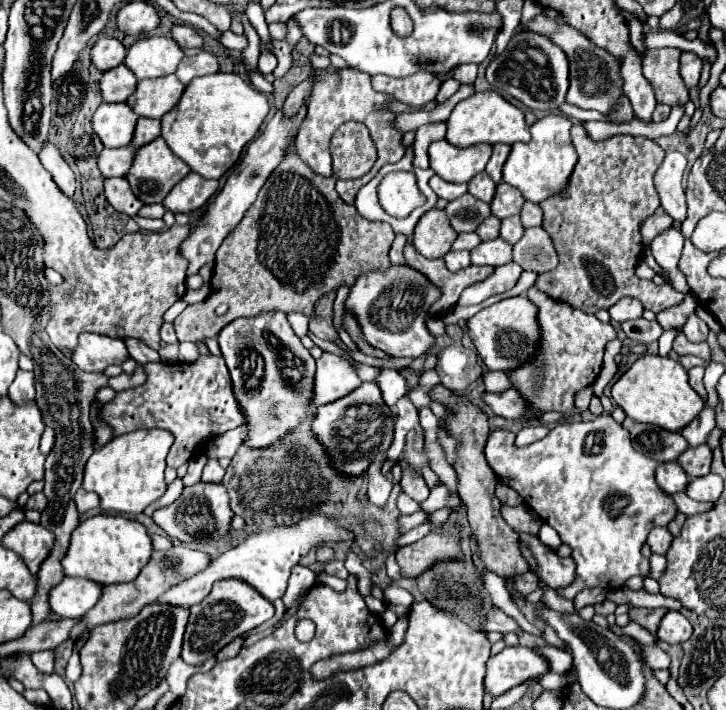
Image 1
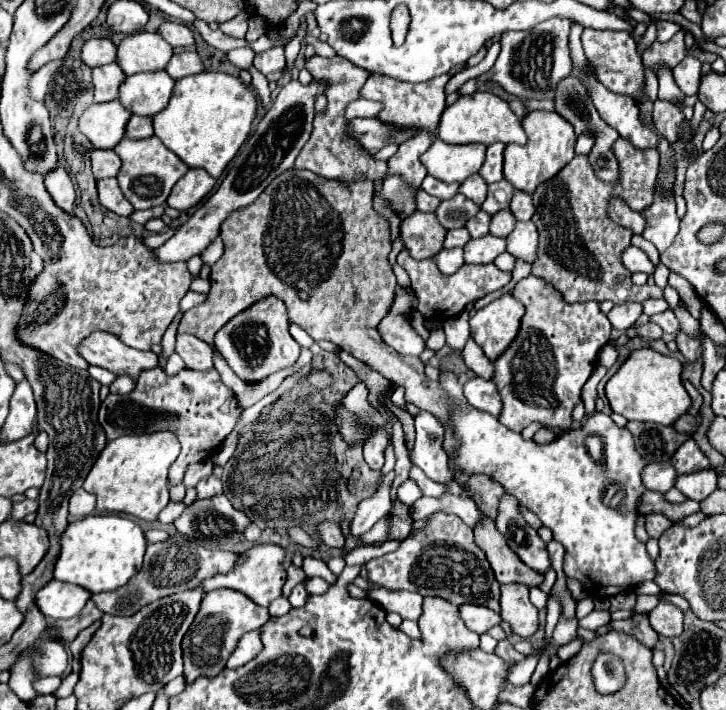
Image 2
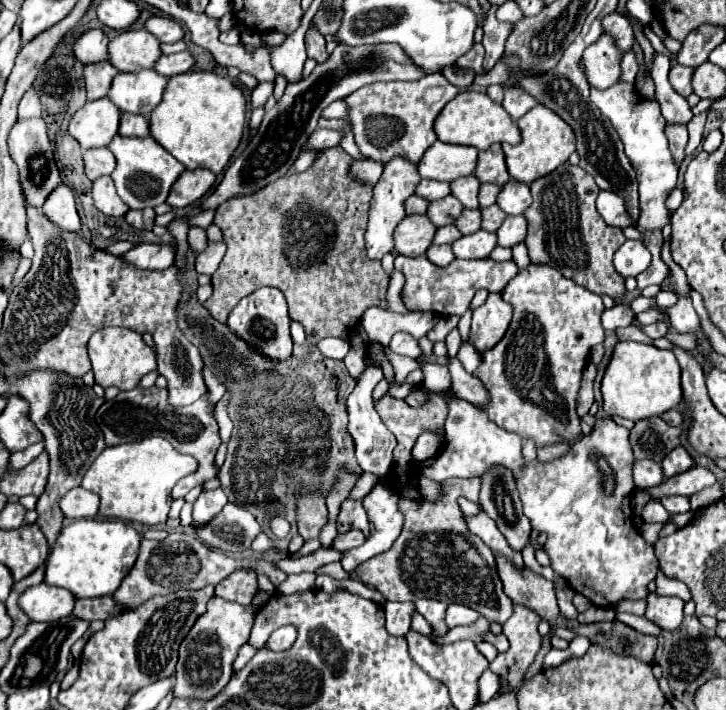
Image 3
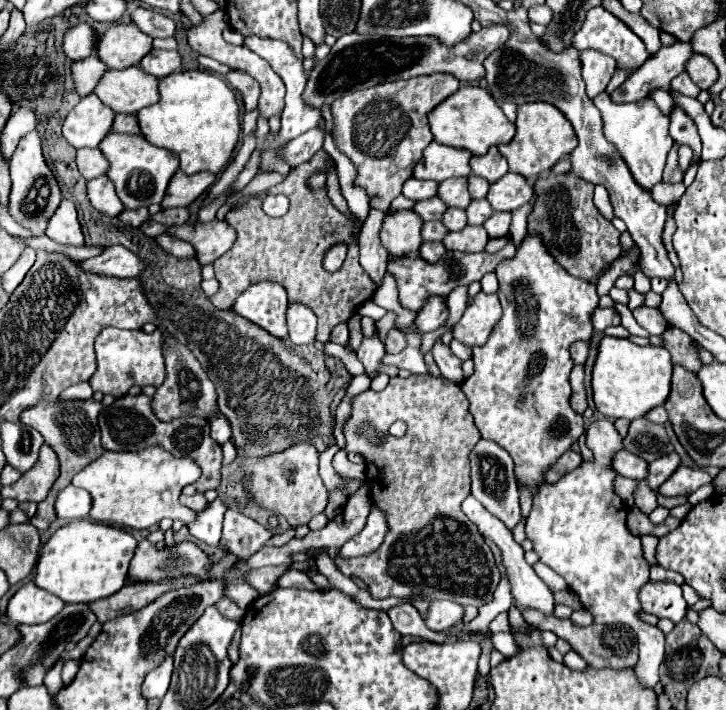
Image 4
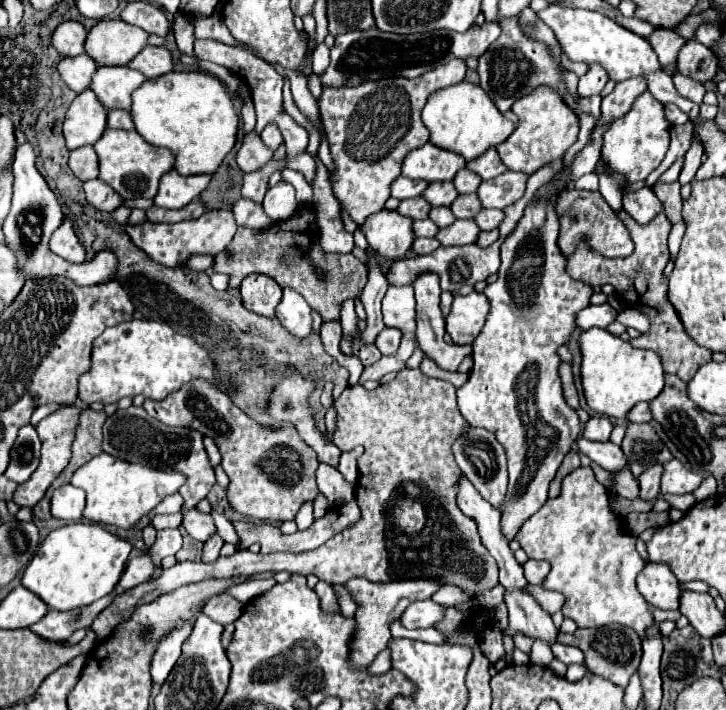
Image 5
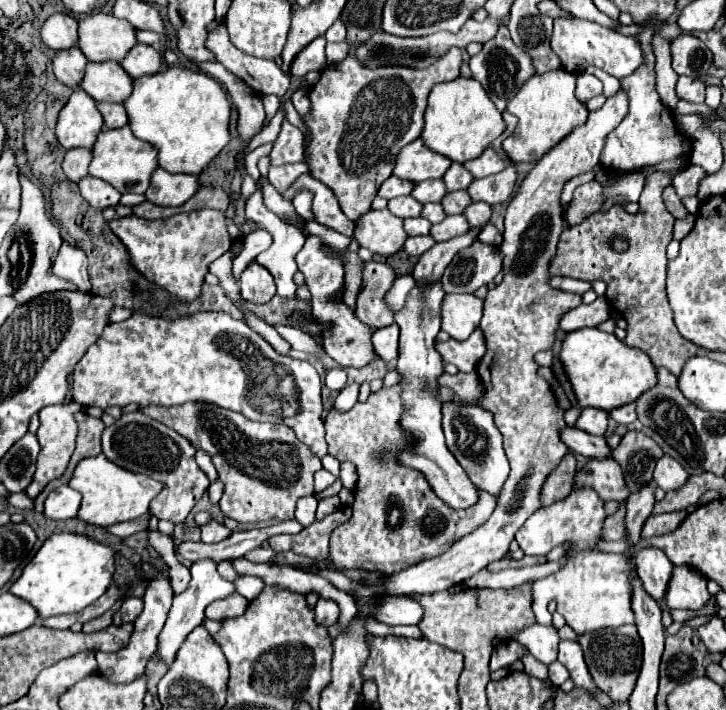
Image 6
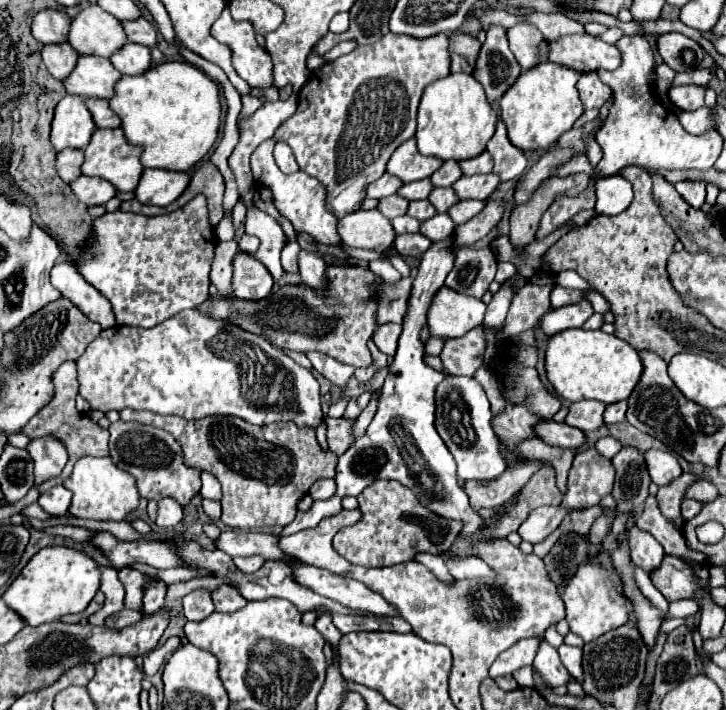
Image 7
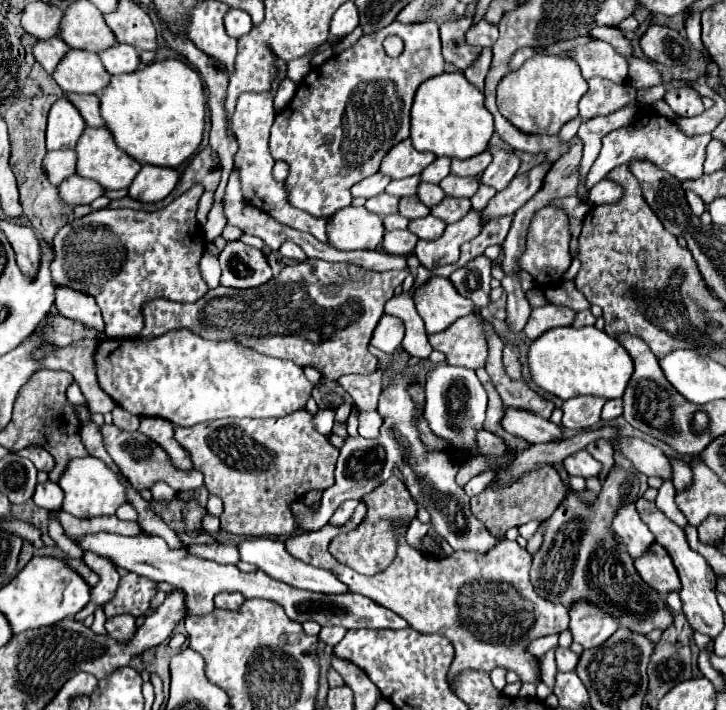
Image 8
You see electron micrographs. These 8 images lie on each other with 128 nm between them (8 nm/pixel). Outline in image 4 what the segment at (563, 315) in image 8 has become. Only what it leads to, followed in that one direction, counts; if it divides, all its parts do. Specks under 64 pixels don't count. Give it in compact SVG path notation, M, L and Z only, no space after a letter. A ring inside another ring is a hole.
M596 308L592 314L592 324L594 330L606 330L608 326L618 326L620 314L616 312L616 308Z

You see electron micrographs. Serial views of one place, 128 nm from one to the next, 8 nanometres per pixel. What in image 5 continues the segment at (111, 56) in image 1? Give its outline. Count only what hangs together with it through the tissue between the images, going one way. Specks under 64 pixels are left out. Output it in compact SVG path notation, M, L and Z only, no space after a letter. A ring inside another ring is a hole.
M62 22L54 36L52 44L62 56L80 56L84 54L84 42L86 42L86 28L80 22Z

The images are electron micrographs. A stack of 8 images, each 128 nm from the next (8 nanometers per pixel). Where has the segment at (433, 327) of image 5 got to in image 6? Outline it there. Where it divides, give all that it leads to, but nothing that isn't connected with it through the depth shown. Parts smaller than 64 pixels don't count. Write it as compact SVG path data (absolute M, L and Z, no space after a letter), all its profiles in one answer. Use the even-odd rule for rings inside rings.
M472 228L468 234L464 236L456 236L452 240L446 240L446 242L438 242L436 246L432 246L432 250L428 250L420 260L418 264L414 266L414 280L418 284L428 284L428 282L438 282L440 276L444 274L446 266L450 264L450 260L454 258L454 254L460 250L460 248L466 248L472 244L472 240L476 240L480 230ZM476 330L465 341L457 341L450 338L444 342L436 342L435 348L440 352L442 360L448 364L454 364L460 368L460 372L474 372L476 362L486 352L486 342L480 330Z

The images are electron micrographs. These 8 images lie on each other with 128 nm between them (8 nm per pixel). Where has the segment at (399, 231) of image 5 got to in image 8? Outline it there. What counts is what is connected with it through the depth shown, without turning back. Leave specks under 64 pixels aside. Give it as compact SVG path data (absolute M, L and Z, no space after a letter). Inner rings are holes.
M348 206L328 218L328 242L338 250L378 250L382 238L382 218L366 208Z

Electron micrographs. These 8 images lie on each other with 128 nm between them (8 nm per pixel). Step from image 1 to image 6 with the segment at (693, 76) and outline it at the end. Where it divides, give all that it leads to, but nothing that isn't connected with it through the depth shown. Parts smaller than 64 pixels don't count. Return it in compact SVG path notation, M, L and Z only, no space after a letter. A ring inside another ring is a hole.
M680 76L676 82L678 98L688 100L688 102L704 102L704 90L706 90L706 86L698 78Z

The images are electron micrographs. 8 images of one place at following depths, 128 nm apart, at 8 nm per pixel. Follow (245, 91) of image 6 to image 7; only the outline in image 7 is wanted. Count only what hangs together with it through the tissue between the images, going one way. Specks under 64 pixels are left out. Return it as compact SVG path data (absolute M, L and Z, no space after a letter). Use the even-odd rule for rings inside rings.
M292 94L286 102L282 102L282 100L266 102L264 106L260 106L260 110L256 110L256 112L254 112L250 118L246 118L246 120L240 120L240 118L238 118L240 140L238 140L236 148L234 148L234 152L230 154L228 164L230 164L230 168L232 168L234 176L236 176L240 196L246 200L246 206L248 206L248 208L254 204L254 200L252 200L252 196L254 196L254 180L252 180L252 170L250 170L248 158L250 158L250 154L254 152L254 148L256 148L260 142L264 142L264 140L268 140L270 136L274 136L276 128L280 128L280 124L282 124L284 120L288 120L288 118L296 112L296 106L298 106L298 100L296 100L296 96Z

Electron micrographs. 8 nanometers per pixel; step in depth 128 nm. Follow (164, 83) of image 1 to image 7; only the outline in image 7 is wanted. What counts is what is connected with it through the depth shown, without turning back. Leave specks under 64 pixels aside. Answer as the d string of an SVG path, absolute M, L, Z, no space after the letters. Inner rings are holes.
M80 56L74 72L64 80L64 86L68 94L110 100L118 80L120 72L110 60L100 56Z

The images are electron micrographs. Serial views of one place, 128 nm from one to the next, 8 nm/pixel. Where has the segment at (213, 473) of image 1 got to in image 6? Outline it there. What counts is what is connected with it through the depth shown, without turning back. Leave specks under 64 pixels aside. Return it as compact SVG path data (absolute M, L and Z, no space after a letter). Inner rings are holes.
M204 558L204 560L200 560L200 562L194 562L192 568L190 568L190 572L192 572L190 588L188 588L186 592L182 592L182 594L174 596L174 604L172 604L172 608L170 608L170 612L168 612L168 620L166 620L166 624L164 624L164 628L162 628L160 636L158 636L158 650L156 650L158 660L164 662L166 666L170 666L170 664L174 662L176 652L180 650L182 642L186 640L186 636L188 636L196 626L202 624L202 620L204 620L204 608L206 608L210 602L220 600L220 598L230 596L230 594L236 592L236 586L234 586L232 582L224 580L224 578L218 574L216 566L218 566L218 564L216 564L214 560L208 560L208 558Z

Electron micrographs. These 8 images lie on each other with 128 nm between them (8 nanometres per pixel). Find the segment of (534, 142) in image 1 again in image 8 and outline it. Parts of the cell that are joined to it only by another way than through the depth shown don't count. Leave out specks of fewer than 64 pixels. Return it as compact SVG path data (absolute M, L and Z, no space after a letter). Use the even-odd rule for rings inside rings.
M534 56L502 78L498 84L498 110L524 134L554 136L566 122L578 116L578 102L586 90L588 84L574 60L566 56Z

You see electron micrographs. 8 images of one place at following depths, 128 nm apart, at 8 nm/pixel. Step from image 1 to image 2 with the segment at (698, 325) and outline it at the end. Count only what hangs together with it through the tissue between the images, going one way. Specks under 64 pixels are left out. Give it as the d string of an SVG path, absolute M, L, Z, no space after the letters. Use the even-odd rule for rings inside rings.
M678 332L676 344L678 344L678 350L686 356L688 362L694 362L694 360L702 354L702 344L700 344L700 340L698 340L698 338L692 338L692 336L684 334L684 332Z

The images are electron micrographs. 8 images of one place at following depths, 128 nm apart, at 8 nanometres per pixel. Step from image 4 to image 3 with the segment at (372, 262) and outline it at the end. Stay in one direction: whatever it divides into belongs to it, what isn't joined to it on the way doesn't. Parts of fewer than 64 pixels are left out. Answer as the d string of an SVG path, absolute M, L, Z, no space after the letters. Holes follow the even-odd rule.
M396 156L388 164L384 164L384 172L382 172L378 184L374 186L374 196L372 196L372 204L370 204L370 220L368 220L368 230L366 230L366 250L368 250L368 258L380 260L386 252L390 252L394 248L394 244L392 244L394 228L406 216L404 202L406 202L408 196L414 194L416 184L420 180L422 178L418 174L418 166L412 164L408 158Z

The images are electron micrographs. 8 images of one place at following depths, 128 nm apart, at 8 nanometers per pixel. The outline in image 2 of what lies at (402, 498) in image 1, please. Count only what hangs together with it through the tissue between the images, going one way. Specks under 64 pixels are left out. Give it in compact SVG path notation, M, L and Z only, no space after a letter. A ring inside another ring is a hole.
M397 420L393 422L392 444L395 453L395 477L390 491L391 500L397 498L397 488L409 478L409 472L412 464L408 457L407 448L405 446L404 432L402 424Z

